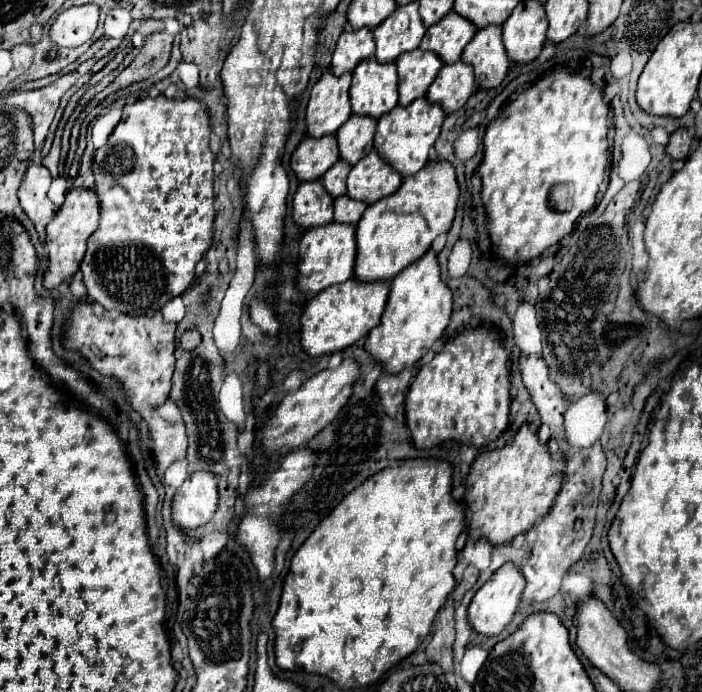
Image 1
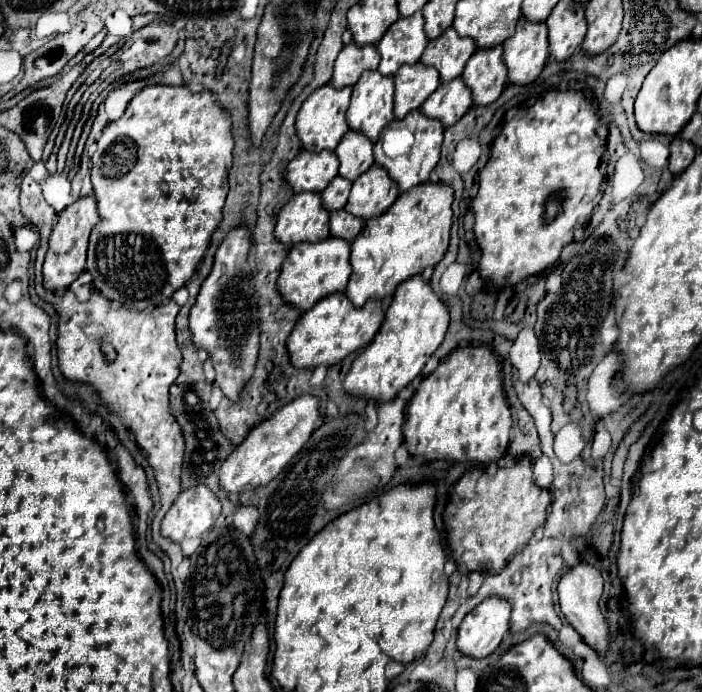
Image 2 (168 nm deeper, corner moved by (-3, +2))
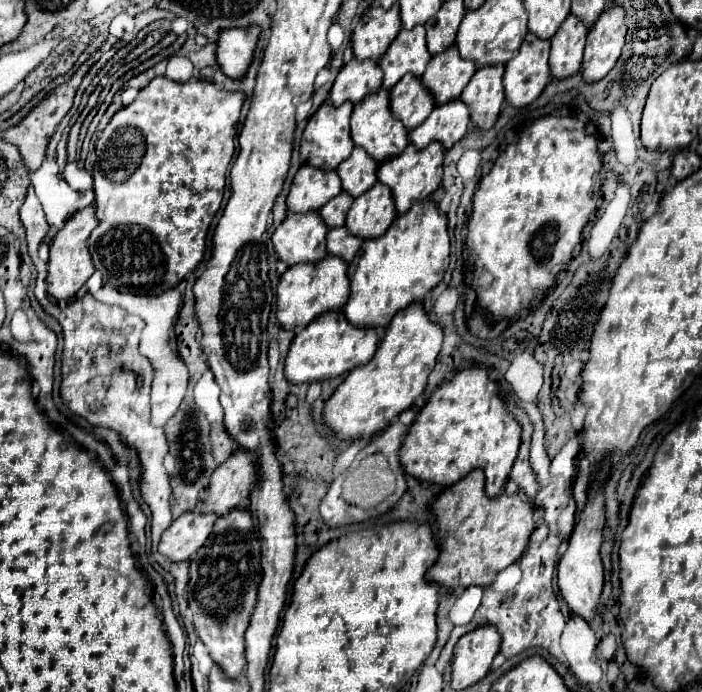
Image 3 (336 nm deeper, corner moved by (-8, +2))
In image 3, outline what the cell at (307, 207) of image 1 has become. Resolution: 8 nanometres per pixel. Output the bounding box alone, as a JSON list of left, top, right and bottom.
[272,211,328,267]

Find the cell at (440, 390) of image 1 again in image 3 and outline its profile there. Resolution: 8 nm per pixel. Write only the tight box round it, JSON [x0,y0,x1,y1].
[400,365,520,495]

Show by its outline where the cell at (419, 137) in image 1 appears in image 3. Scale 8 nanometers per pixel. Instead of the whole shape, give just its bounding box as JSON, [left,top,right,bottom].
[378,141,444,213]

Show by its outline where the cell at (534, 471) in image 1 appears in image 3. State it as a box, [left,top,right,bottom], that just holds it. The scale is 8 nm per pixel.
[428,469,540,591]

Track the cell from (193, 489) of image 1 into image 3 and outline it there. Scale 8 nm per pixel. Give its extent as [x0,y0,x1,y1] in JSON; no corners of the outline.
[158,509,216,561]

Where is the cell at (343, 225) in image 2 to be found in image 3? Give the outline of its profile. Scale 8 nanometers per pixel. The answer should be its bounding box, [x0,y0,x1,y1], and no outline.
[326,227,362,261]

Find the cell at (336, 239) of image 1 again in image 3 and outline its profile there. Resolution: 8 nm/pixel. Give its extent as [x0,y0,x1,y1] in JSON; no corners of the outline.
[278,255,350,329]

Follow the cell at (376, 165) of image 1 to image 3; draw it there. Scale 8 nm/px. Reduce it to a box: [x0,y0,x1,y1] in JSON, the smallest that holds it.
[346,181,396,239]

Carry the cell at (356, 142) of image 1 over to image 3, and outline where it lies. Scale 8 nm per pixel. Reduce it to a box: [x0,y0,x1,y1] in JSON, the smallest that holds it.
[336,147,378,197]

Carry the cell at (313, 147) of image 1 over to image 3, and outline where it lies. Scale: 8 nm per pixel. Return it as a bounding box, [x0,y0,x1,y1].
[286,165,342,213]

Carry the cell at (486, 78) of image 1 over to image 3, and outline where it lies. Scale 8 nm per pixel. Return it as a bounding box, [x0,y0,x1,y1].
[460,65,504,129]

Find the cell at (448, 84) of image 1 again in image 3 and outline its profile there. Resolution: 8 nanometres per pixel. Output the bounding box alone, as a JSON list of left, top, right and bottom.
[410,99,468,149]

